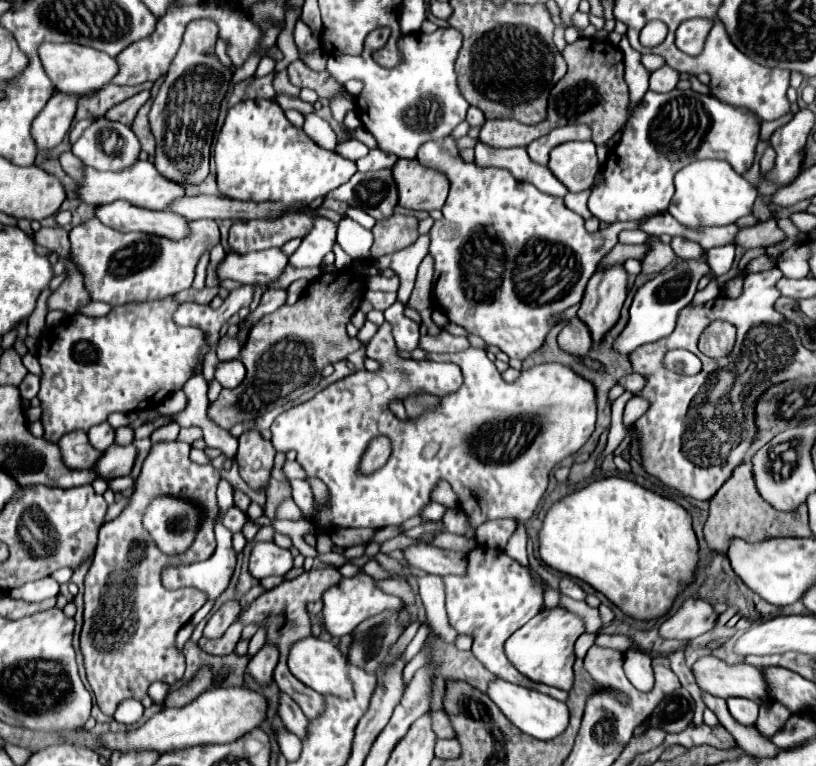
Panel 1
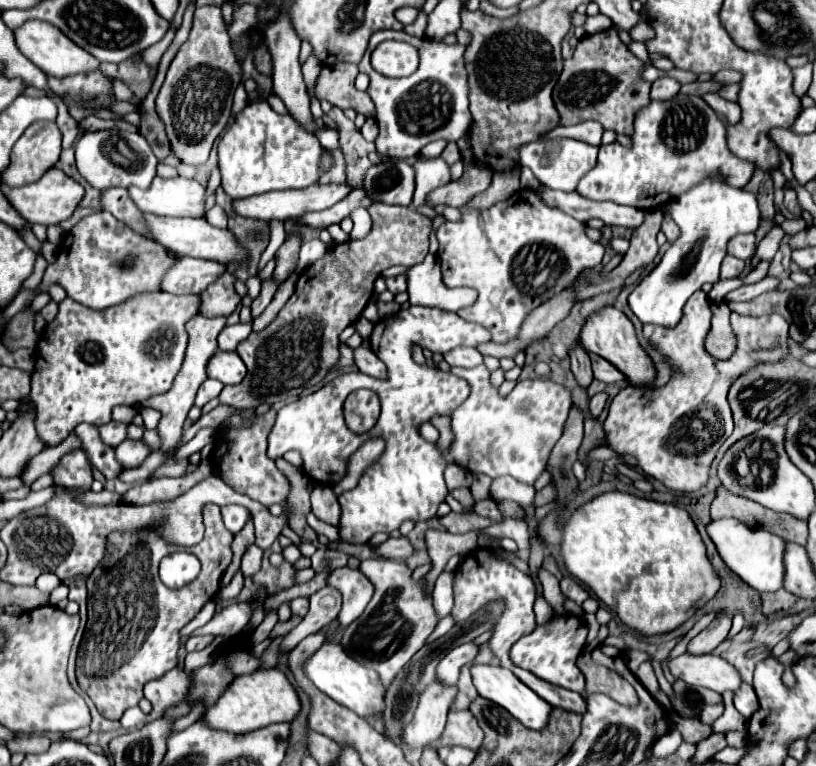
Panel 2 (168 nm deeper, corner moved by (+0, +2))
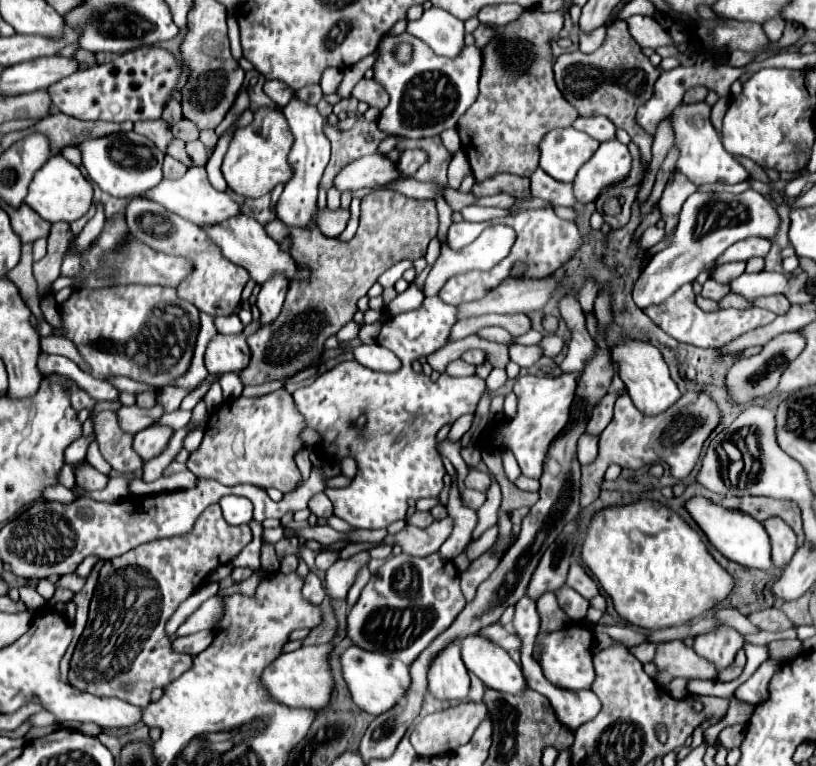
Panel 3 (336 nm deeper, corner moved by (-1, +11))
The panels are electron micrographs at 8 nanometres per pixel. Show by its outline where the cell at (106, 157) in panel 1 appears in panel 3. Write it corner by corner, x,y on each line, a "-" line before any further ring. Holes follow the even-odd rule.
111,133
105,137
91,137
89,141
79,145
81,149
81,159
83,167
89,173
89,179
99,185
101,191
113,195
113,197
139,197
147,189
155,187
163,175
161,175
161,163
163,163
163,153
157,149
157,145
135,133

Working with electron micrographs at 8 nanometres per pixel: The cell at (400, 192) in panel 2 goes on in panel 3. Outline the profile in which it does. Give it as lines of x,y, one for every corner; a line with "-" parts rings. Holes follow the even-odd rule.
415,149
415,151
401,151
401,157
395,161
395,167
397,171
403,175
403,177
413,177
419,169
419,165
425,161
425,151
421,149

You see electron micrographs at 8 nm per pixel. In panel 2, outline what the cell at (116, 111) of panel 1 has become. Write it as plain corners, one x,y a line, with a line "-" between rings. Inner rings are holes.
88,116
82,122
78,122
78,128
82,132
88,132
88,130
110,130
114,126
116,126
116,120
102,120
98,116

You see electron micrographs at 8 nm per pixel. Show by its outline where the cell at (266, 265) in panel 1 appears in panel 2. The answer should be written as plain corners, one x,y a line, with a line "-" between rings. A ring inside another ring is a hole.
180,258
164,274
160,290
168,294
200,294
212,280
222,274
226,266
218,262
198,260
198,258

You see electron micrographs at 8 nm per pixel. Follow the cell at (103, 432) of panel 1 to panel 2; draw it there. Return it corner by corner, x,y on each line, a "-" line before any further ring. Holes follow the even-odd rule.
108,422
104,426
100,426
100,436
102,440
108,444
108,446
118,446
120,442
126,440
126,430
128,430
128,424
122,424
122,422

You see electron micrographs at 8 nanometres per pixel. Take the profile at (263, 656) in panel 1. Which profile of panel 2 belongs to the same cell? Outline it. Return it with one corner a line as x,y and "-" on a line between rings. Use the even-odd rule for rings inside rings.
326,586
326,588
318,590
316,594
312,594
308,614
304,616
304,620
294,630
290,630
284,636
282,652
292,650
308,634
314,634
314,632
322,630
326,624
330,624
332,620
336,620
340,608
342,608
342,594
336,588

